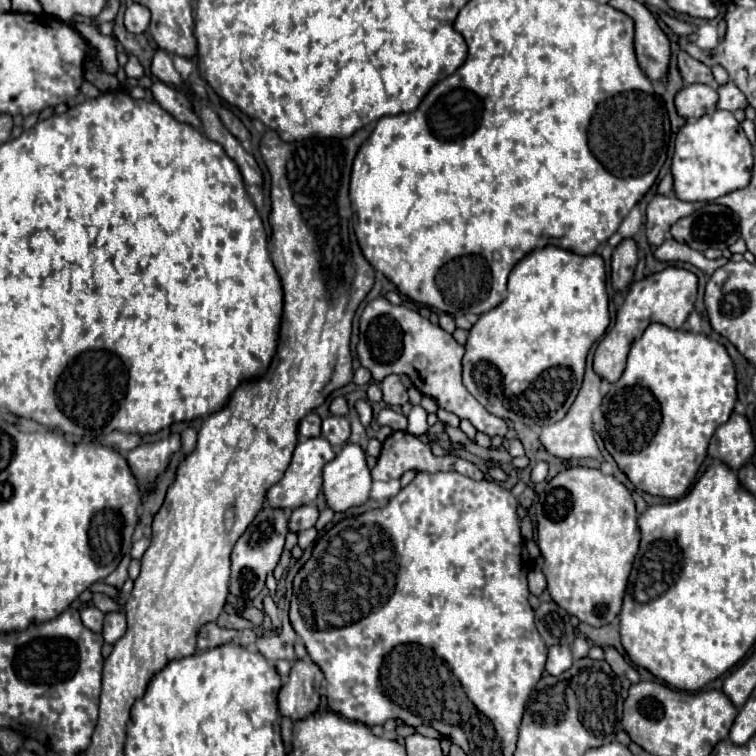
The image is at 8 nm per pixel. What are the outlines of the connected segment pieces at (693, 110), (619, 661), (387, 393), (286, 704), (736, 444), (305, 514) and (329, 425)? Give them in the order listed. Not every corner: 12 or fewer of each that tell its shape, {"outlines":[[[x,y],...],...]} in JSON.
{"outlines":[[[707,84],[685,86],[675,96],[683,118],[715,110],[717,90]],[[605,648],[605,660],[617,676],[639,682],[639,672],[615,648]],[[389,374],[381,382],[383,402],[403,406],[407,388],[397,374]],[[297,660],[279,692],[279,712],[291,722],[319,708],[323,672]],[[733,412],[709,444],[709,454],[741,468],[755,452],[749,420]],[[315,504],[291,512],[289,530],[301,532],[315,526],[319,510]],[[345,416],[323,420],[321,436],[333,446],[345,444],[351,426]]]}

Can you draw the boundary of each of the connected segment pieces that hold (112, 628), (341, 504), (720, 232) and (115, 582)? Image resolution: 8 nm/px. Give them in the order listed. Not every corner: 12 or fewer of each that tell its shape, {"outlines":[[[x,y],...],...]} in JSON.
{"outlines":[[[107,612],[103,638],[115,644],[125,632],[125,614]],[[357,444],[325,464],[323,494],[335,512],[369,498],[371,474]],[[707,204],[677,220],[671,234],[699,252],[739,238],[739,216]],[[131,558],[119,562],[115,572],[105,578],[105,582],[115,588],[127,580],[127,566]]]}

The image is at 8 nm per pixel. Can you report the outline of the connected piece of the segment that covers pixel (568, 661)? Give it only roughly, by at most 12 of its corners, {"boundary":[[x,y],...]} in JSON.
{"boundary":[[551,646],[545,670],[559,676],[573,664],[569,646]]}

